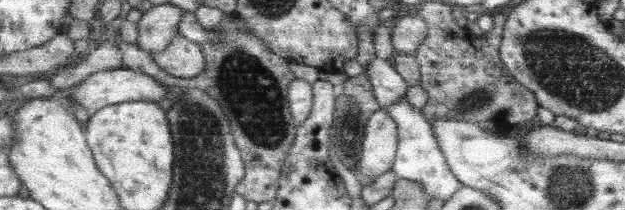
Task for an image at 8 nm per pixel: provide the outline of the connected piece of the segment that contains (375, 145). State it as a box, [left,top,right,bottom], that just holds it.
[356,108,398,180]

